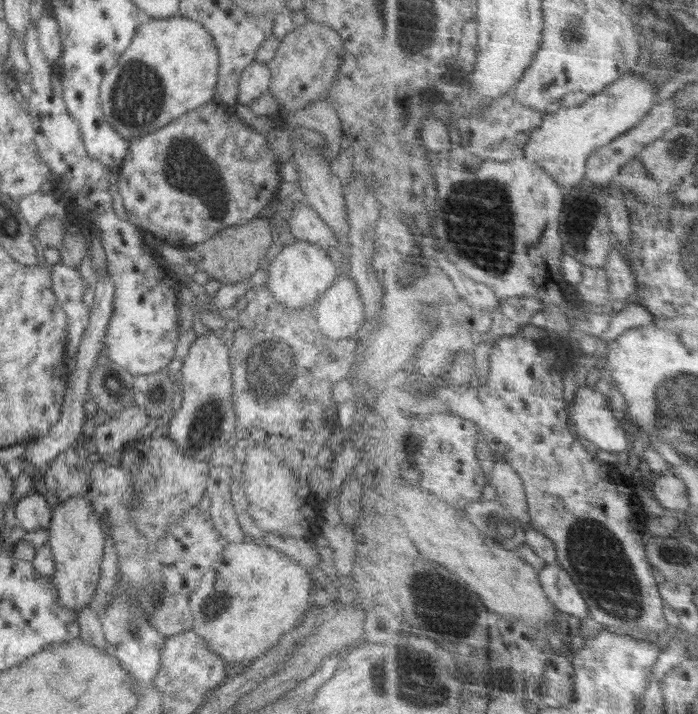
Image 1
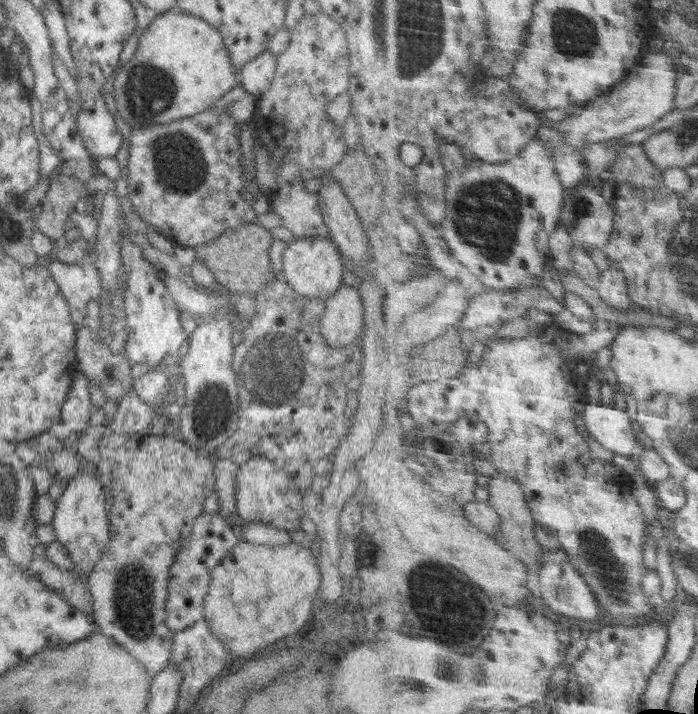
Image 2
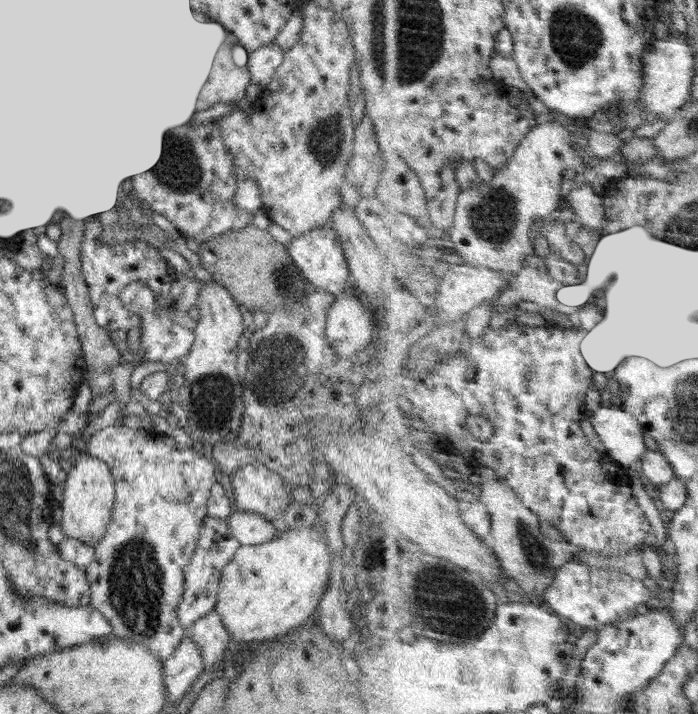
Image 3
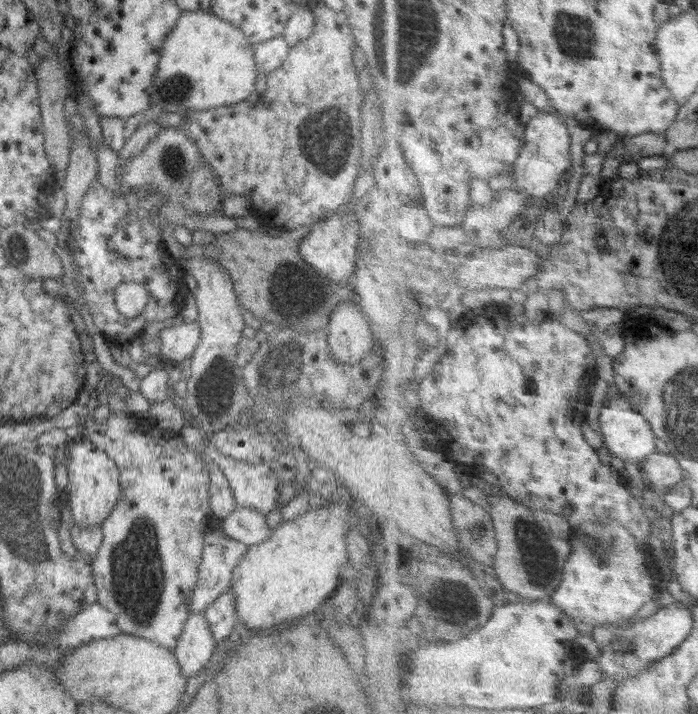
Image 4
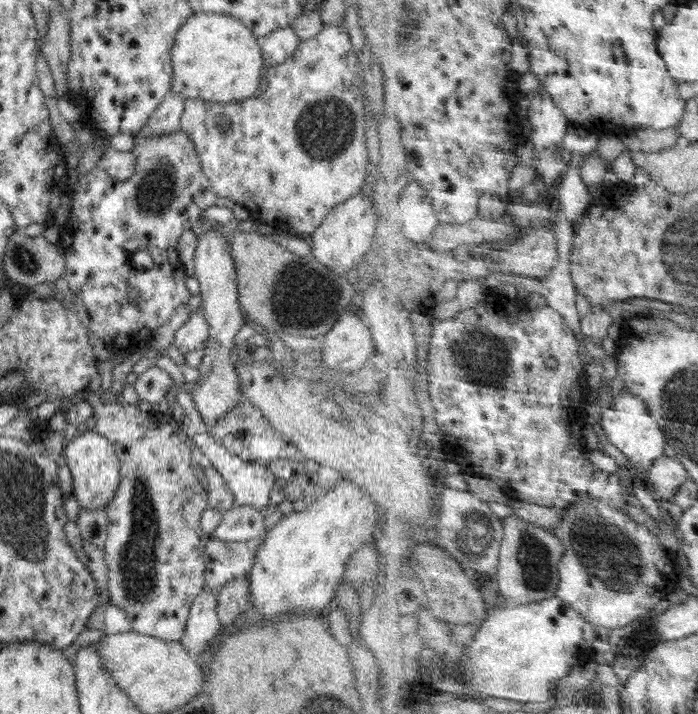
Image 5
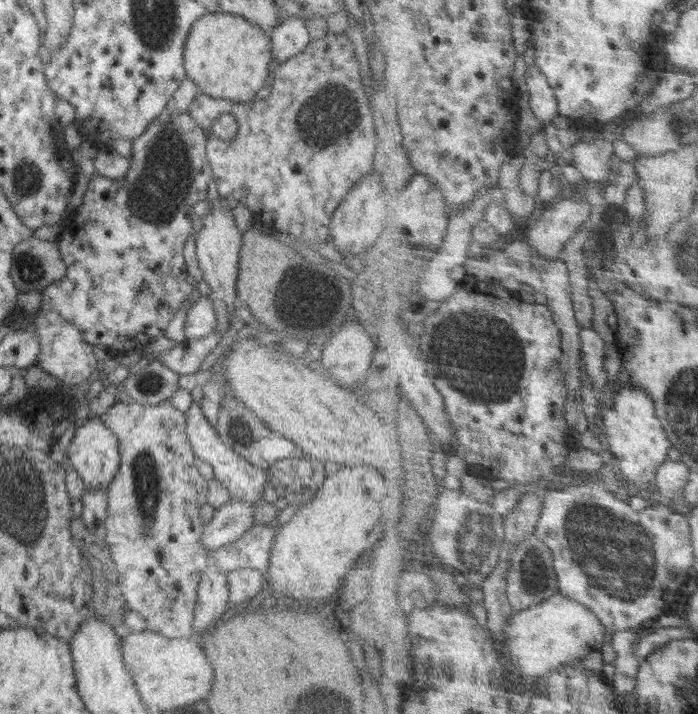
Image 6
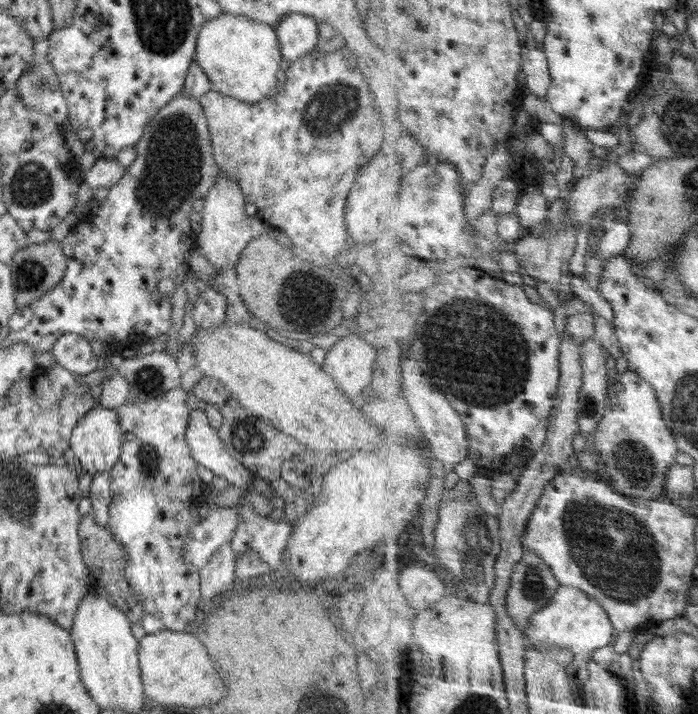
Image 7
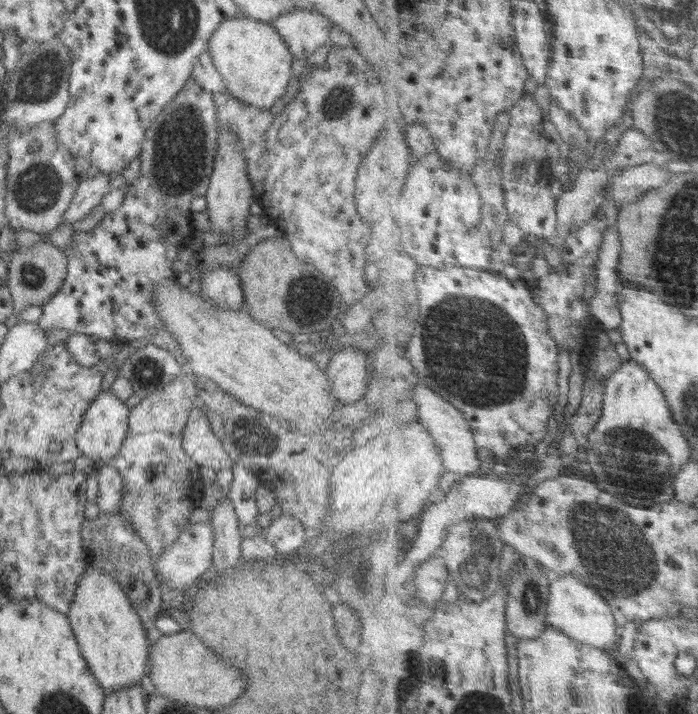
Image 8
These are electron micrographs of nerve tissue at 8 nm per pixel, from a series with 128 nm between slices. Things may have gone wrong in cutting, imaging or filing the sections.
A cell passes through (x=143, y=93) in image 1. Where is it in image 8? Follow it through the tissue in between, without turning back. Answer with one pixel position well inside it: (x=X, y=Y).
(x=253, y=59)

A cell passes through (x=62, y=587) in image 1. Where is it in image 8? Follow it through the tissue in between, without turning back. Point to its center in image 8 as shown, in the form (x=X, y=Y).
(x=105, y=426)

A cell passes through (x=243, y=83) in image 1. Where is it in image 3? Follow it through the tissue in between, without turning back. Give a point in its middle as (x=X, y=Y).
(x=263, y=63)

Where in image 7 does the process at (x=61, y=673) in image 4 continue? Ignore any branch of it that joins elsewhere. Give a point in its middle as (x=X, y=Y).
(x=176, y=671)

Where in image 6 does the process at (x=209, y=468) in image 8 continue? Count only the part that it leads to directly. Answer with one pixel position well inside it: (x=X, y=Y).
(x=245, y=482)

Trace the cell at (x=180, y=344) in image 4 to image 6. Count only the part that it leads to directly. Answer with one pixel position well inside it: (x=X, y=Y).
(x=201, y=321)

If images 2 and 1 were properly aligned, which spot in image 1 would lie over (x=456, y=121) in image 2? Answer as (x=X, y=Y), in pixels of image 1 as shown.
(x=456, y=121)

